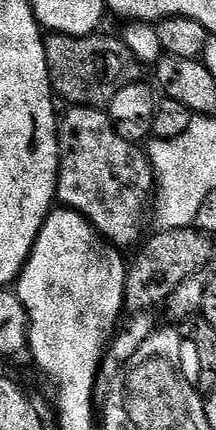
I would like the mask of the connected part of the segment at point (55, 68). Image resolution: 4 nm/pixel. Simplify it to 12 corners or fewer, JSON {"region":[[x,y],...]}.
{"region":[[45,35],[50,86],[70,106],[109,107],[139,81],[121,37]]}

